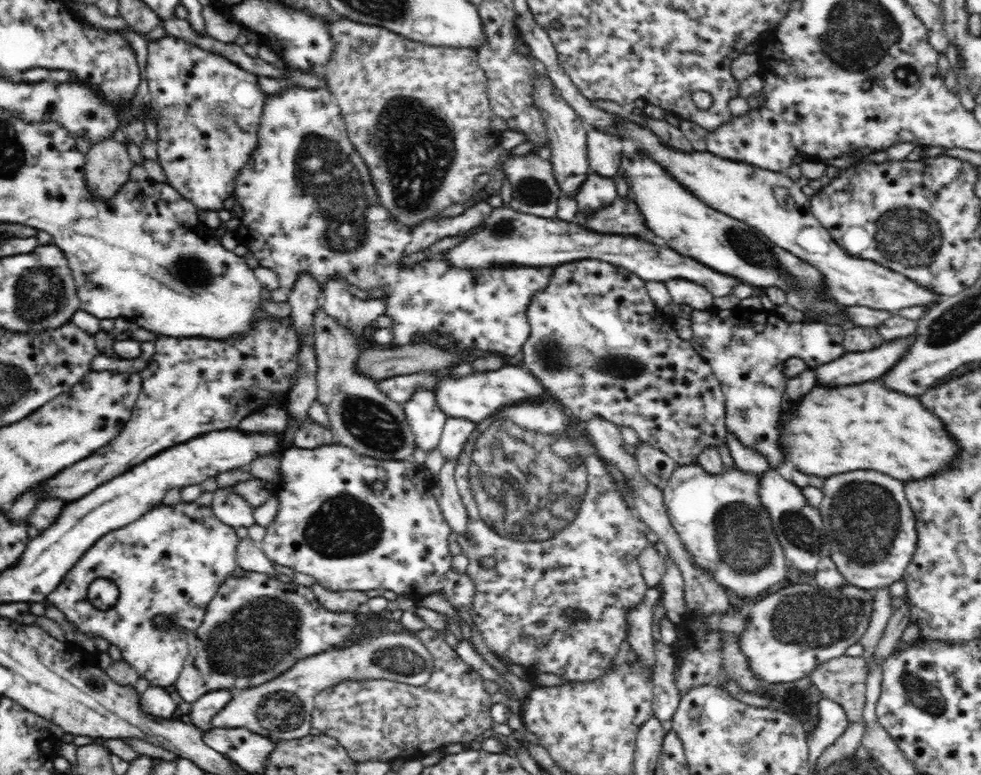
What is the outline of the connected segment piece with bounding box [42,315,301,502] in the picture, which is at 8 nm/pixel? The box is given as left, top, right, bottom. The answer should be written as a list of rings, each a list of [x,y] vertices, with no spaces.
[[[290,316],[275,321],[262,319],[253,326],[257,328],[242,334],[230,336],[226,340],[212,340],[212,338],[173,338],[160,335],[155,341],[155,353],[148,366],[138,372],[142,377],[142,390],[136,400],[130,420],[126,421],[122,430],[114,440],[106,446],[98,448],[92,456],[74,463],[70,468],[62,470],[42,488],[42,500],[64,500],[74,502],[88,492],[92,492],[98,485],[113,480],[128,472],[133,466],[143,460],[166,450],[176,444],[192,440],[218,429],[238,429],[238,424],[246,416],[273,404],[276,396],[286,396],[296,382],[296,372],[300,368],[298,350],[301,348],[299,334],[292,325]]]

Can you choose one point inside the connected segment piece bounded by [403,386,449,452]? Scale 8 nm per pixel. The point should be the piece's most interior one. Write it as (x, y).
(426, 419)

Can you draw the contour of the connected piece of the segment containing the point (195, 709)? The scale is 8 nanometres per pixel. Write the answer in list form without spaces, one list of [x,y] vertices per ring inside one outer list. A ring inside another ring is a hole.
[[[213,691],[192,703],[190,722],[204,733],[212,730],[212,721],[225,707],[235,691]]]

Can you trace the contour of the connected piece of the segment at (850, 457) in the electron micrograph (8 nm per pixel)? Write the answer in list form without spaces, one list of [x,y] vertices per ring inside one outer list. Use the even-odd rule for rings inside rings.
[[[880,380],[844,386],[844,388],[814,388],[808,396],[800,400],[796,408],[784,414],[782,426],[782,453],[791,460],[798,470],[808,475],[828,478],[852,470],[878,470],[894,476],[896,480],[922,480],[948,470],[958,456],[958,444],[950,440],[942,420],[928,412],[916,398],[902,396],[898,392],[882,390],[886,388]]]

